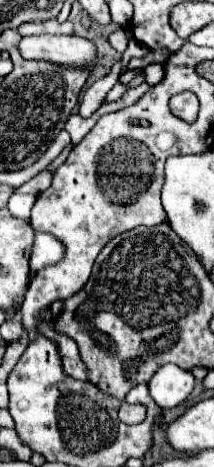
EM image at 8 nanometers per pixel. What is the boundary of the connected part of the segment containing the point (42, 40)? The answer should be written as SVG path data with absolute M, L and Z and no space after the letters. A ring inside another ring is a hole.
M37 35L37 37L23 37L19 43L21 55L25 59L41 59L51 61L55 65L81 69L95 65L97 49L95 43L77 35Z

